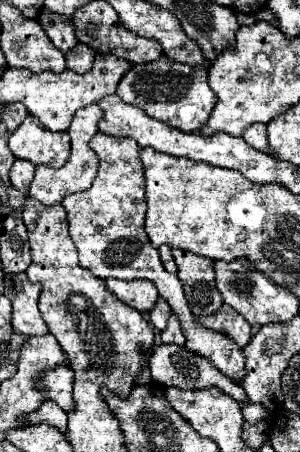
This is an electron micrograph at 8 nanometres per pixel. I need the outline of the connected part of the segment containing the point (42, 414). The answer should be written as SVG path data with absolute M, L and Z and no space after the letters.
M46 400L46 402L42 404L42 408L38 408L36 412L32 412L26 420L28 420L30 424L46 422L46 424L56 426L56 428L60 428L62 432L66 432L66 412L64 412L60 406L52 404L52 400Z

